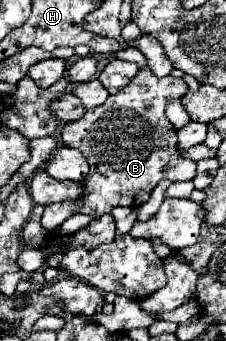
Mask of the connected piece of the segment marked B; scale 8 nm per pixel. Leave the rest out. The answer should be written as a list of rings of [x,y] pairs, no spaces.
[[[144,67],[124,89],[120,89],[116,95],[110,95],[106,103],[88,109],[80,121],[66,123],[62,129],[64,145],[80,149],[90,163],[90,173],[84,181],[86,199],[46,205],[42,217],[44,229],[52,231],[54,227],[58,227],[58,223],[64,223],[74,213],[100,217],[104,213],[110,213],[118,205],[138,209],[148,201],[158,181],[194,179],[196,163],[180,155],[176,147],[176,129],[164,113],[168,101],[176,101],[186,93],[188,85],[184,83],[184,79],[176,79],[170,75],[158,79],[148,67]]]

